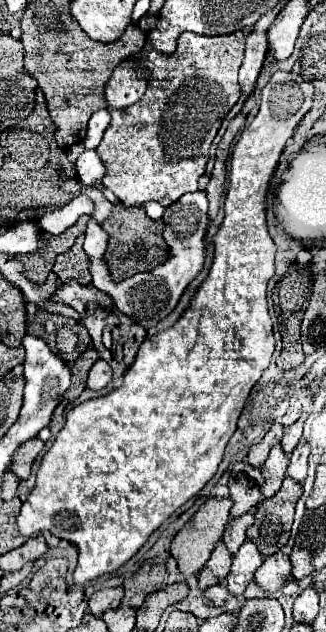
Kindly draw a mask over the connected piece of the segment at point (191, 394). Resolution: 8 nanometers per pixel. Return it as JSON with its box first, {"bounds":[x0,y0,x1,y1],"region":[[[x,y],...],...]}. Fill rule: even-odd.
{"bounds":[16,82,310,584],"region":[[[268,82],[264,86],[260,110],[252,124],[244,128],[232,152],[224,202],[226,216],[214,236],[214,262],[208,278],[200,284],[178,322],[140,346],[120,388],[68,410],[64,428],[56,434],[52,448],[42,458],[36,486],[16,518],[18,528],[26,538],[50,530],[56,538],[74,542],[80,550],[74,584],[88,582],[126,564],[162,522],[204,488],[222,462],[224,448],[236,432],[244,402],[268,368],[276,346],[266,302],[266,284],[274,276],[276,252],[266,226],[266,190],[286,140],[310,108],[310,82]]]}

